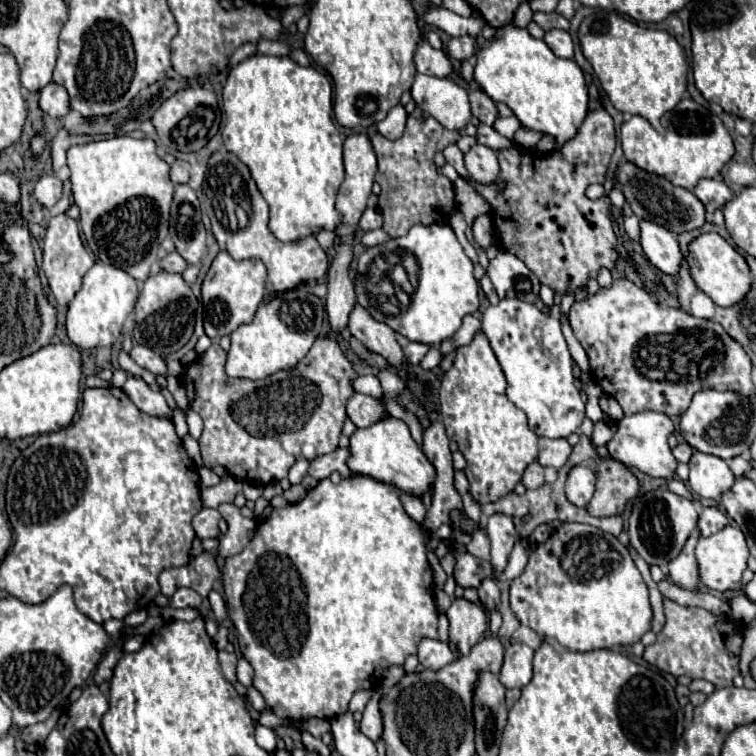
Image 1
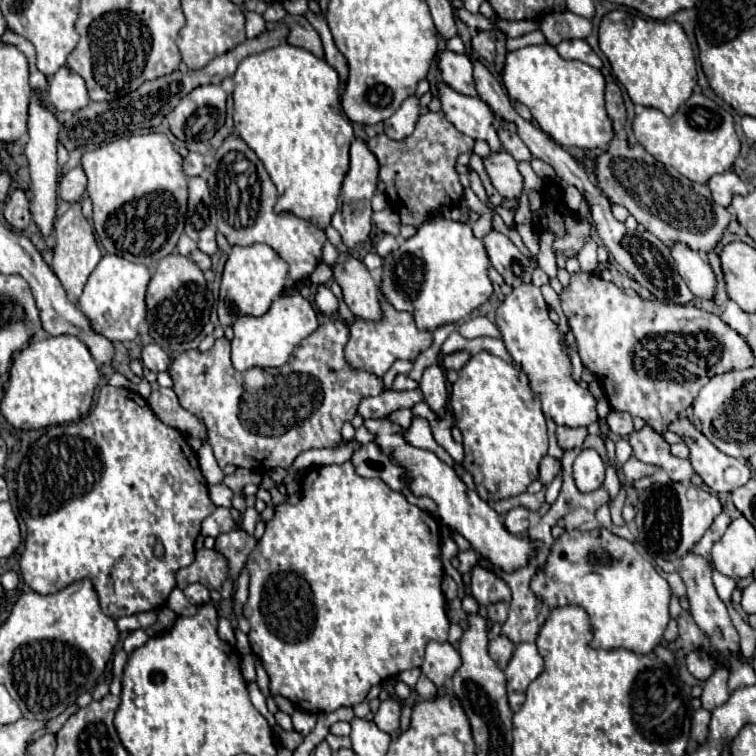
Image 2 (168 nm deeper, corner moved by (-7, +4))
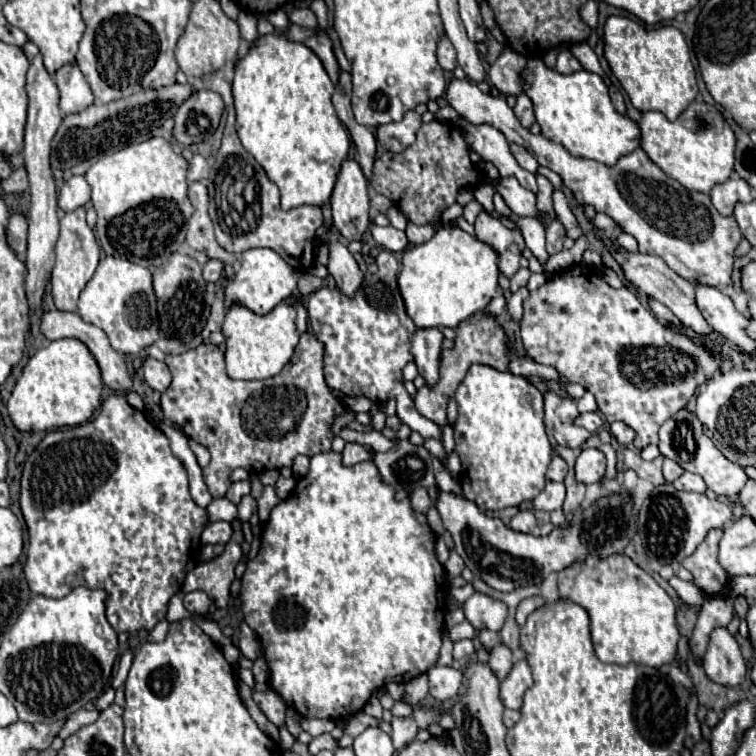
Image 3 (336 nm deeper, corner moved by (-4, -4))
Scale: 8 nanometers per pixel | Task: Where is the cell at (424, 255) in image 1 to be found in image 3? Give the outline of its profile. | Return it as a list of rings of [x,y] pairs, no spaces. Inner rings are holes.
[[[441,227],[431,241],[413,245],[403,255],[403,271],[399,273],[399,289],[409,317],[421,329],[425,327],[457,327],[477,311],[483,311],[497,293],[499,253],[461,231],[459,227]]]

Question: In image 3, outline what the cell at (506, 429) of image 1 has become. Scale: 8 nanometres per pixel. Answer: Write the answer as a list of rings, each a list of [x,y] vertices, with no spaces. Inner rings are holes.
[[[471,365],[465,379],[455,393],[459,417],[455,423],[457,455],[461,459],[461,487],[463,497],[473,501],[483,513],[505,507],[517,507],[541,493],[547,483],[547,467],[551,463],[553,447],[543,425],[543,395],[525,377],[501,373],[489,365]]]

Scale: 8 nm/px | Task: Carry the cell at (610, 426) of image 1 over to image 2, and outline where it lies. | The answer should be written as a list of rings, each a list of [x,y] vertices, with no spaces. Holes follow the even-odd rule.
[[[610,411],[610,415],[606,417],[608,421],[608,427],[614,435],[618,437],[626,437],[634,431],[634,425],[632,425],[632,417],[628,413],[620,413],[620,411]]]

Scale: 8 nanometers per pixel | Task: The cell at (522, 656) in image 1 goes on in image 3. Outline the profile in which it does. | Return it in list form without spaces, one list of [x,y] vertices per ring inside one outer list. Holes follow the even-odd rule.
[[[523,659],[513,665],[511,673],[501,683],[501,701],[509,709],[521,709],[523,693],[533,685],[529,663]]]

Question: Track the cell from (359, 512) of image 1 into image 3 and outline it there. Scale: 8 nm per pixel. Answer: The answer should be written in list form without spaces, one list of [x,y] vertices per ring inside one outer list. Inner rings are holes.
[[[327,451],[327,453],[319,453],[319,455],[313,455],[313,457],[311,457],[311,467],[309,467],[309,473],[307,473],[307,475],[305,475],[305,477],[303,477],[303,479],[301,479],[301,481],[299,481],[299,483],[297,483],[297,487],[295,487],[295,491],[293,491],[293,495],[291,495],[291,497],[289,497],[289,499],[285,499],[285,501],[279,501],[279,503],[277,503],[277,505],[275,505],[275,507],[273,507],[273,511],[271,511],[271,515],[269,515],[269,521],[267,521],[267,527],[265,527],[265,531],[263,531],[263,537],[261,537],[261,547],[259,547],[259,553],[257,553],[257,557],[255,557],[255,559],[251,559],[251,561],[249,561],[249,563],[247,563],[247,569],[245,569],[245,573],[243,573],[243,577],[241,577],[241,583],[243,583],[243,587],[241,587],[241,605],[243,605],[243,607],[241,607],[241,609],[243,609],[243,613],[245,613],[245,623],[247,623],[247,625],[249,625],[249,627],[251,627],[251,629],[253,629],[253,631],[255,631],[255,633],[257,633],[257,635],[259,635],[259,639],[261,639],[261,645],[263,645],[263,651],[265,651],[265,659],[267,659],[267,663],[269,663],[269,667],[271,667],[271,679],[269,679],[269,685],[271,685],[271,687],[273,687],[273,689],[275,689],[275,691],[277,691],[277,693],[279,693],[279,695],[281,695],[281,697],[283,697],[283,699],[285,699],[285,703],[287,703],[287,705],[289,705],[289,707],[293,707],[293,709],[295,709],[295,711],[297,711],[297,713],[299,713],[299,715],[301,715],[301,717],[319,717],[319,719],[329,719],[329,717],[331,717],[331,719],[343,719],[343,717],[347,717],[347,715],[353,715],[353,713],[359,713],[359,711],[361,711],[361,709],[363,709],[363,705],[365,705],[365,703],[367,703],[367,701],[369,701],[369,697],[371,697],[371,693],[373,693],[373,691],[375,691],[375,689],[379,689],[379,687],[383,687],[383,685],[385,685],[385,683],[389,683],[389,681],[393,681],[393,679],[401,679],[401,681],[409,681],[409,679],[413,679],[413,677],[417,677],[417,675],[423,675],[423,673],[427,673],[427,669],[429,669],[429,667],[431,667],[431,665],[433,665],[433,663],[435,663],[435,661],[437,661],[437,657],[439,657],[439,649],[441,649],[441,629],[443,629],[443,623],[445,623],[445,613],[447,613],[447,593],[449,593],[449,583],[447,583],[447,575],[445,575],[445,569],[443,569],[443,565],[441,565],[441,563],[439,563],[439,561],[437,561],[437,557],[435,557],[435,535],[433,535],[433,531],[431,531],[431,527],[429,527],[429,523],[427,523],[427,517],[425,517],[425,515],[423,515],[423,513],[417,513],[417,511],[413,511],[413,507],[411,507],[411,501],[409,501],[409,497],[405,497],[405,499],[401,499],[401,501],[397,501],[397,499],[395,499],[395,489],[393,489],[393,487],[391,487],[391,485],[385,485],[385,483],[383,483],[383,481],[381,481],[381,475],[379,475],[379,473],[377,473],[377,467],[375,467],[375,465],[373,465],[373,463],[371,463],[371,461],[365,461],[365,463],[357,463],[357,465],[353,465],[353,467],[345,467],[345,465],[343,465],[343,461],[341,461],[341,453],[335,453],[335,451]],[[265,623],[273,623],[273,625],[277,625],[277,629],[281,629],[281,631],[283,631],[283,641],[285,641],[285,643],[281,643],[281,639],[279,639],[279,635],[277,635],[277,633],[271,633],[271,631],[269,631],[269,625],[265,625]]]

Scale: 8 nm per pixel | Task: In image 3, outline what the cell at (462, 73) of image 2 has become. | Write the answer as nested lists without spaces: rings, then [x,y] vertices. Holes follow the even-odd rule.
[[[453,79],[447,87],[447,101],[467,123],[487,123],[499,129],[509,143],[531,151],[539,165],[549,167],[563,179],[563,185],[575,195],[579,205],[591,205],[595,211],[607,213],[623,233],[633,235],[641,253],[661,257],[673,271],[691,283],[701,283],[715,289],[733,285],[731,273],[735,247],[743,239],[737,221],[733,217],[719,215],[707,193],[689,191],[663,173],[643,149],[635,149],[631,155],[621,157],[617,165],[607,167],[593,159],[573,157],[559,143],[545,139],[543,135],[533,135],[517,121],[505,99],[485,95],[475,83]]]

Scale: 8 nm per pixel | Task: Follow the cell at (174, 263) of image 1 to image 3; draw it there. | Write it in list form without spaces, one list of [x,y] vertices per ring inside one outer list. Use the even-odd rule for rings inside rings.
[[[211,259],[207,265],[203,265],[203,277],[205,281],[219,281],[221,273],[223,273],[223,267],[225,263],[223,261],[217,261],[217,259]]]

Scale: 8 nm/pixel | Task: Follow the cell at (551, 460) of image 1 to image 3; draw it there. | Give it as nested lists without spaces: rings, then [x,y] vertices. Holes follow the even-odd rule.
[[[547,389],[543,393],[545,397],[545,427],[553,433],[555,441],[561,447],[581,447],[591,433],[587,429],[581,429],[575,425],[575,419],[579,417],[575,401],[569,397],[561,397],[555,391]]]

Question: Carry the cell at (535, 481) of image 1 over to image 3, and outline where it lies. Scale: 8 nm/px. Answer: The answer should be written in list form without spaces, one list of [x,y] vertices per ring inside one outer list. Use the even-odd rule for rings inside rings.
[[[553,455],[553,461],[551,461],[549,471],[547,471],[547,477],[549,477],[551,481],[563,481],[565,475],[567,475],[567,463],[565,463],[561,457]]]

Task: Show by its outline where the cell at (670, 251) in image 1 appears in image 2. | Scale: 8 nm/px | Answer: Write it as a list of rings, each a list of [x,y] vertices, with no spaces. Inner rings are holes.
[[[672,245],[670,247],[672,259],[676,263],[676,269],[680,273],[680,277],[686,281],[686,285],[690,287],[690,291],[698,297],[704,299],[714,299],[714,273],[708,265],[708,261],[704,259],[702,253],[696,253],[694,249],[688,249],[688,245]]]

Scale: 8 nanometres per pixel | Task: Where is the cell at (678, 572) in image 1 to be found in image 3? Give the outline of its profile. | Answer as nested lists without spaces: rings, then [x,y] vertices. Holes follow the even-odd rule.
[[[715,629],[703,659],[703,669],[713,683],[735,687],[745,679],[747,665],[735,637],[727,629]]]

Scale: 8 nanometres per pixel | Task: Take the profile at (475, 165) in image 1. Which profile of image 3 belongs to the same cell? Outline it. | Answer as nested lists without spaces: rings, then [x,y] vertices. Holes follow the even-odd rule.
[[[505,177],[505,179],[501,179],[499,183],[495,183],[495,181],[491,181],[491,179],[487,179],[487,181],[501,193],[503,201],[507,203],[507,207],[509,207],[517,217],[535,217],[535,219],[545,217],[545,213],[541,213],[541,211],[537,209],[537,197],[535,197],[535,193],[529,191],[529,189],[525,189],[525,187],[521,187],[517,179]]]

